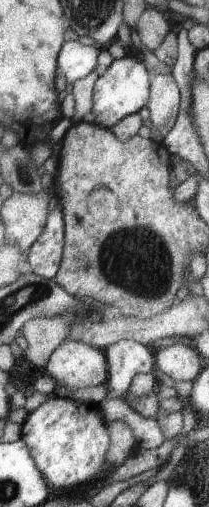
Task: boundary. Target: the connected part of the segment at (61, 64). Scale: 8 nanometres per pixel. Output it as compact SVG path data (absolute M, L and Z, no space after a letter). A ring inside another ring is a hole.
M78 40L66 42L59 54L57 74L74 83L96 67L100 51L98 45L86 46Z

